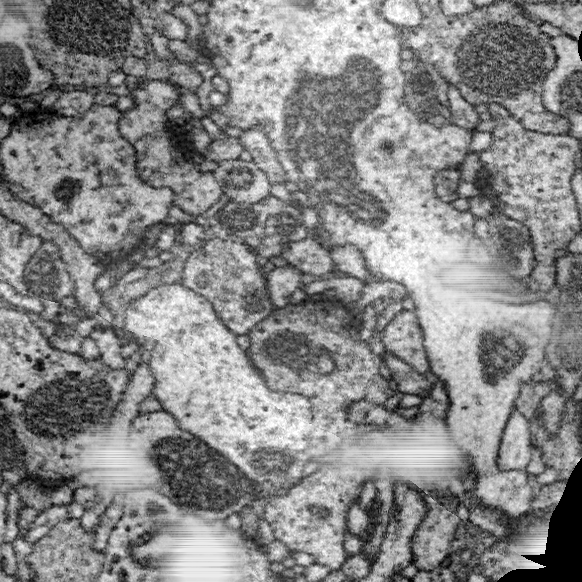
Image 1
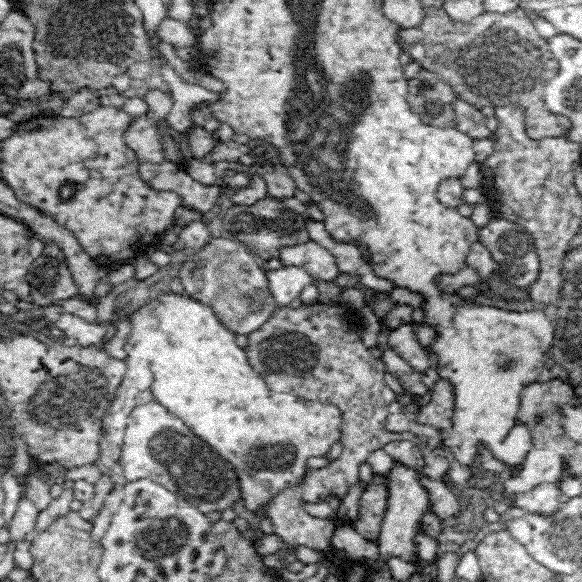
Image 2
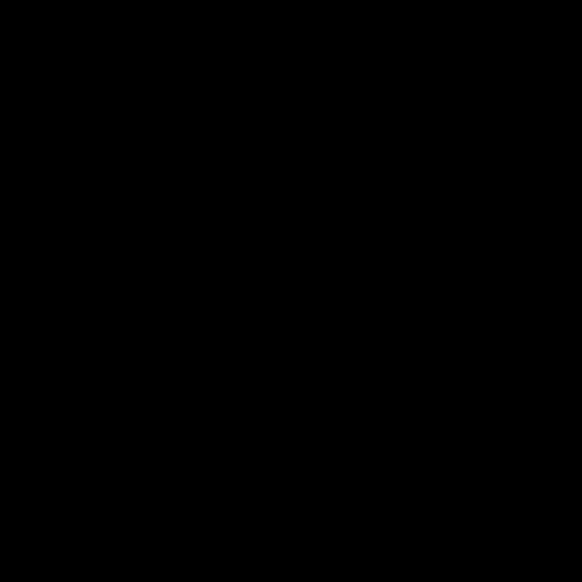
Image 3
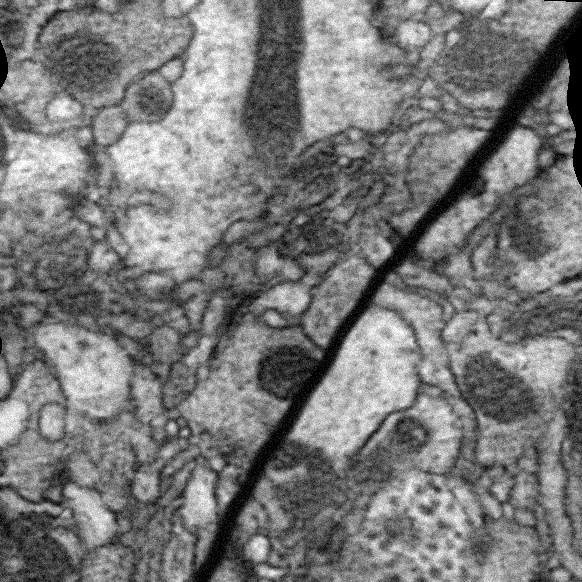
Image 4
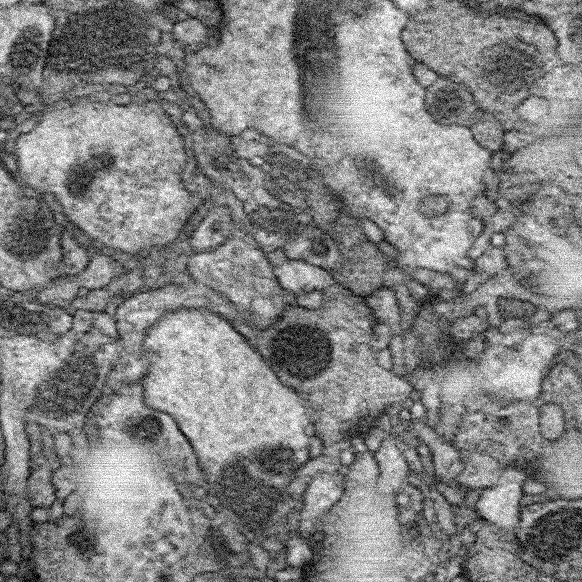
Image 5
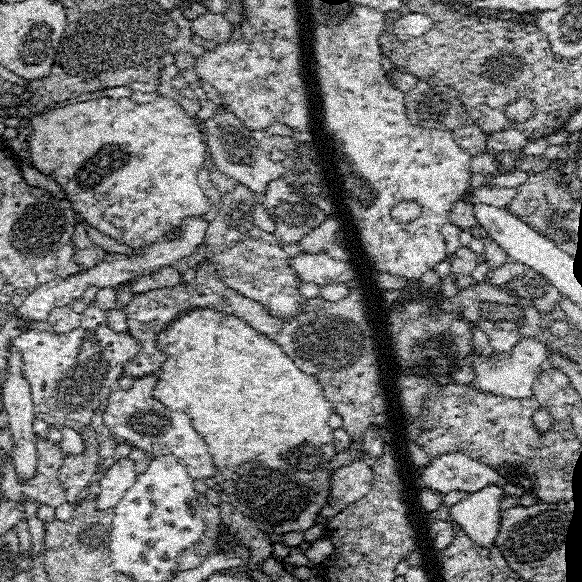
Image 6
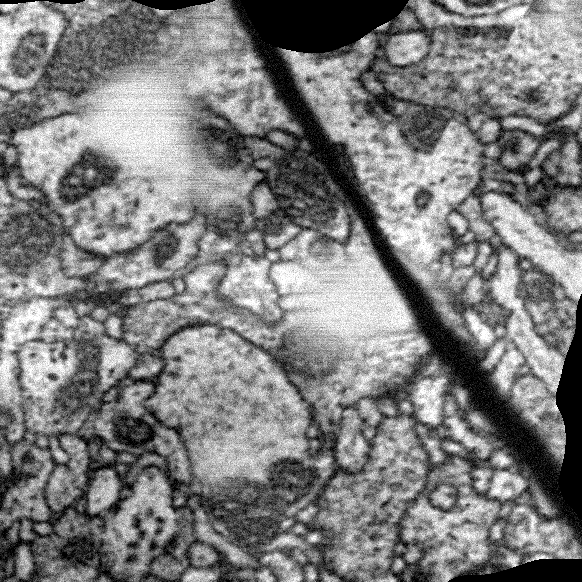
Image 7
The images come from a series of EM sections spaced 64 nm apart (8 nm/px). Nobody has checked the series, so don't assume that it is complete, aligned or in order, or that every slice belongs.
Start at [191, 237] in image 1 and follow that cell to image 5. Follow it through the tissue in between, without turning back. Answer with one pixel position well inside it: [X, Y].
[217, 227]

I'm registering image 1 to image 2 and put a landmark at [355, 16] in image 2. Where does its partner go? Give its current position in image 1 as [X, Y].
[353, 11]

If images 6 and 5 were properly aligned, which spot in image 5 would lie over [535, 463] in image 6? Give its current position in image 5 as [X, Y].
[549, 460]

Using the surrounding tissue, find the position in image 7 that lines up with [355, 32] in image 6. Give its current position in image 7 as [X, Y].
[348, 59]

